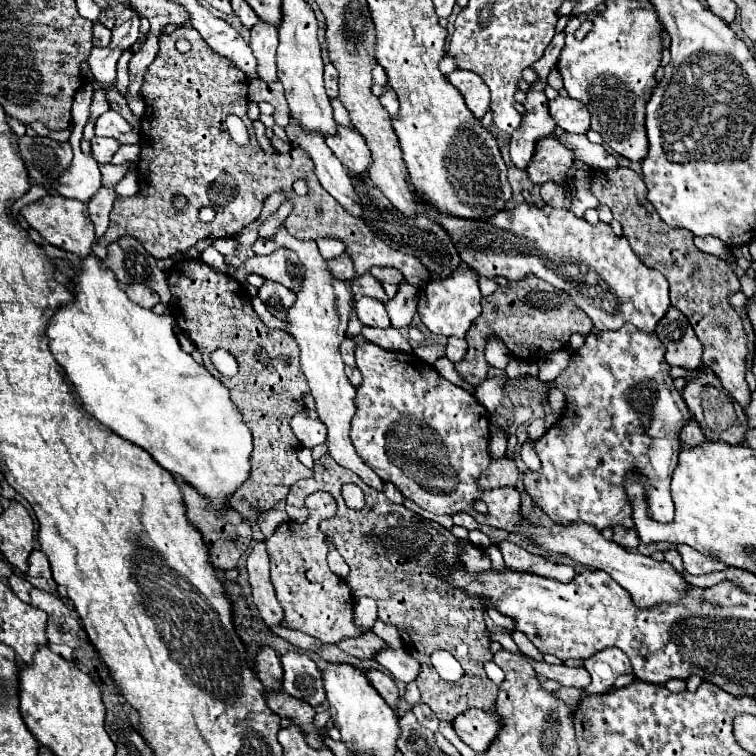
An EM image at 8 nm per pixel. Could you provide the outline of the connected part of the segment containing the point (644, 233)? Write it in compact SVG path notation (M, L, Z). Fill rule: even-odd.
M618 168L610 172L592 172L592 192L600 204L610 206L614 220L624 228L634 254L646 264L666 276L670 282L670 302L676 306L692 324L698 340L704 346L702 362L706 362L730 396L746 410L750 406L750 390L746 384L746 332L740 314L728 302L728 296L740 292L738 276L728 268L728 264L716 256L704 254L694 246L694 234L688 230L672 230L658 214L656 208L646 198L644 180L632 168Z

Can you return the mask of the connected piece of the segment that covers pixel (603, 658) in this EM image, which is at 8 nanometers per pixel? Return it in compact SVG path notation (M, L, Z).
M618 648L600 650L598 654L594 654L592 658L588 658L584 662L584 668L592 676L592 684L586 690L594 692L594 694L608 692L612 688L614 680L620 674L630 674L632 672L628 656L622 650L618 650Z

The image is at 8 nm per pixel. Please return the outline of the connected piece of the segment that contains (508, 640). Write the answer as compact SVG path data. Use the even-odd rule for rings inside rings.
M494 632L494 634L492 634L492 640L500 642L500 644L502 644L502 648L506 648L506 650L510 650L510 652L514 652L514 654L516 654L516 652L518 652L518 654L522 654L522 652L520 652L520 648L516 646L516 642L512 640L512 636L510 636L508 632Z

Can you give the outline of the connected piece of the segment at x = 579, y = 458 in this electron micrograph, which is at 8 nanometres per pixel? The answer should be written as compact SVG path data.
M632 324L620 330L590 332L584 346L572 354L568 368L554 380L556 388L566 394L566 410L540 440L532 442L542 468L524 474L524 488L556 524L570 526L574 522L586 522L600 532L616 524L634 528L632 508L624 494L624 474L632 468L650 478L652 518L658 522L672 522L674 504L670 498L670 478L682 446L678 434L684 422L690 420L690 410L682 402L680 392L672 386L664 352L666 348L654 332L644 334Z

